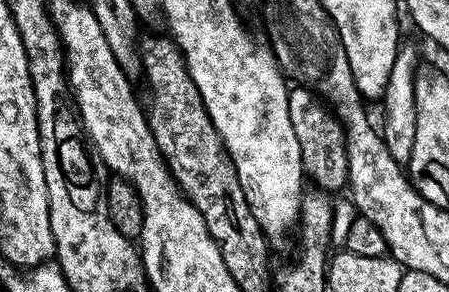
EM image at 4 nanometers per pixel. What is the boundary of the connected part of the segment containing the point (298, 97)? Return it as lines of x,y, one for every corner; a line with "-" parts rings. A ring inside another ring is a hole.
293,87
289,91
287,115
291,115
291,127
295,127
295,139
299,139
301,166
305,169
306,178
318,189
334,191
344,190
349,179
349,164
347,163
347,147
345,146
345,129
337,120
337,114
314,90
304,87

